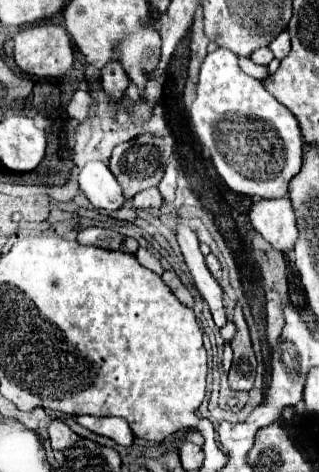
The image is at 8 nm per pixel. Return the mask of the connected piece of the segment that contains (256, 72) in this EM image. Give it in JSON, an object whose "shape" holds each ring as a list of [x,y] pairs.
{"shape":[[[240,57],[240,67],[242,67],[250,77],[254,77],[254,79],[258,79],[258,81],[264,81],[264,79],[268,77],[268,67],[256,65],[250,57]]]}

